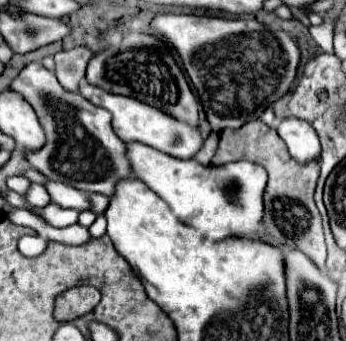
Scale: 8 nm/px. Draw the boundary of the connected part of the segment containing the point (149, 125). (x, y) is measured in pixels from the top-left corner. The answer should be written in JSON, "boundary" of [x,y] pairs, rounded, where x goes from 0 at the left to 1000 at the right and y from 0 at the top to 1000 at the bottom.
{"boundary":[[[237,240],[225,270],[249,293],[260,293],[272,311],[306,317],[324,334],[324,375],[341,393],[341,405],[353,405],[358,416],[410,416],[410,422],[428,422],[503,463],[555,463],[590,422],[590,405],[584,405],[572,370],[514,358],[514,346],[491,346],[491,334],[468,334],[468,323],[445,323],[445,311],[422,311],[416,299],[399,299],[393,287],[318,276],[254,240]]]}

